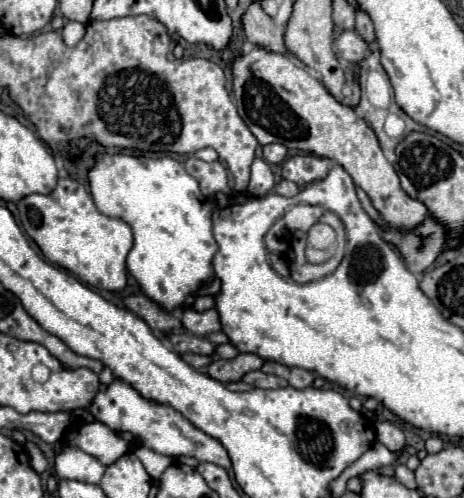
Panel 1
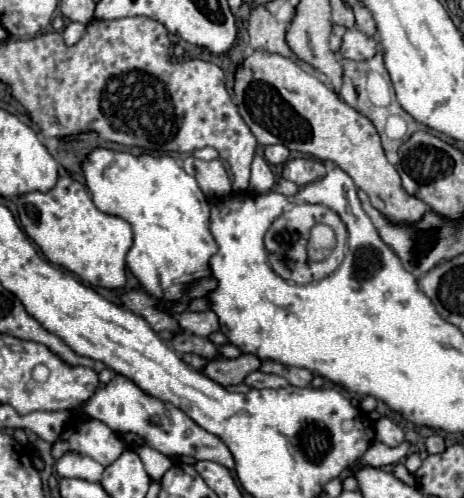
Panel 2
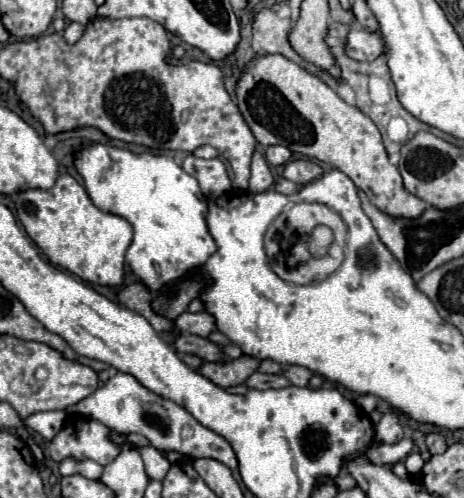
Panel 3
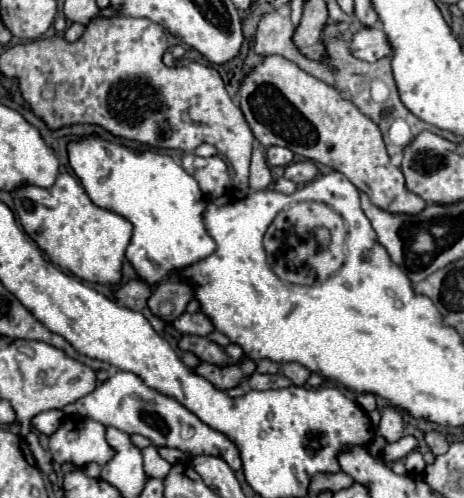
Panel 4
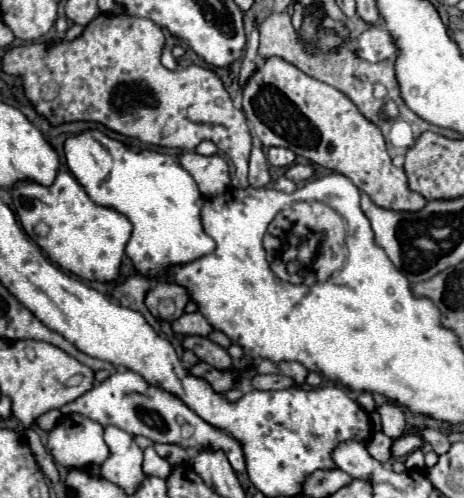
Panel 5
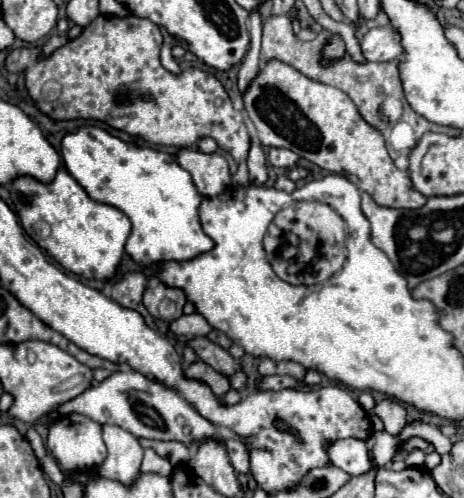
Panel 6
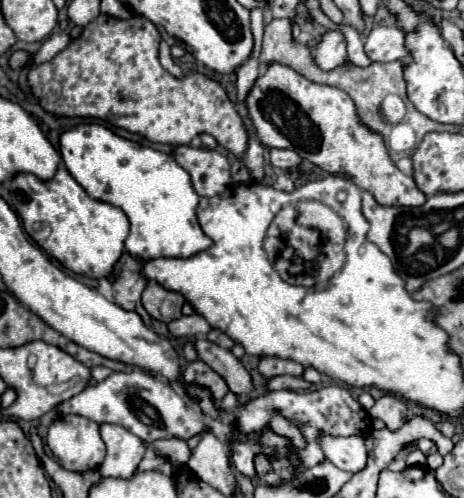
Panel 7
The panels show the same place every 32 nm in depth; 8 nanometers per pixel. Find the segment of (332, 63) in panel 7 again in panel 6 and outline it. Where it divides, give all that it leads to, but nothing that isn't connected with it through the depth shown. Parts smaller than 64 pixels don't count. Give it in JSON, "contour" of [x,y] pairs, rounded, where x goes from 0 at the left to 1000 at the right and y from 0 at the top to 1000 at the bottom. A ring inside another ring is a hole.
{"contour":[[[716,72],[716,84],[711,88],[703,88],[703,96],[698,96],[698,129],[711,129],[711,120],[724,120],[724,116],[733,116],[737,108],[741,108],[741,84],[733,80],[733,72]]]}

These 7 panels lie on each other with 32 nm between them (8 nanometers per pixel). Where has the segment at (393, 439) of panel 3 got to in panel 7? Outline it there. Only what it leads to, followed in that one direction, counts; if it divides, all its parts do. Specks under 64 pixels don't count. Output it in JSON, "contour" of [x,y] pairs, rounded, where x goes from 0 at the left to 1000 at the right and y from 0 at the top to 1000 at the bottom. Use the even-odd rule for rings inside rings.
{"contour":[[[832,791],[802,815],[802,823],[793,823],[793,831],[802,839],[828,843],[836,863],[853,863],[875,847],[875,811],[853,795]]]}

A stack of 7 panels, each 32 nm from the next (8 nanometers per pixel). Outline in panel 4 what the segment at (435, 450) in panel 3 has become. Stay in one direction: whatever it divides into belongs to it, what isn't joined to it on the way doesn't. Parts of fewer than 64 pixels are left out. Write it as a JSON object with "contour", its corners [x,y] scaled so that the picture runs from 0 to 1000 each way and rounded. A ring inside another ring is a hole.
{"contour":[[[920,867],[916,869],[916,886],[927,902],[940,916],[944,912],[957,912],[966,904],[966,888],[961,888],[961,876],[948,871],[948,867]]]}

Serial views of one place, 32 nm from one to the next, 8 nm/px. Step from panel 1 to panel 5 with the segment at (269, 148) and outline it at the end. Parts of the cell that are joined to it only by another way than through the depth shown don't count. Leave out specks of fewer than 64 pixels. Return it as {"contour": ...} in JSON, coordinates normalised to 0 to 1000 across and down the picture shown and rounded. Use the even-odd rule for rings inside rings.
{"contour":[[[578,297],[573,317],[578,317],[578,325],[586,333],[612,333],[612,337],[621,337],[621,333],[634,329],[638,309],[629,301],[621,301],[621,297]]]}

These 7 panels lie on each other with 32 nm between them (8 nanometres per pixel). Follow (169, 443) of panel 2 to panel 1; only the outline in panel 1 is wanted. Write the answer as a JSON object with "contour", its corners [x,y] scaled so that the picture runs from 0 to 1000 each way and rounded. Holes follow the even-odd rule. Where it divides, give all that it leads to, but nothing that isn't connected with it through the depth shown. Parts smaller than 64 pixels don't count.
{"contour":[[[250,759],[228,783],[216,783],[190,823],[203,831],[203,839],[211,847],[228,851],[246,867],[280,867],[289,880],[302,884],[306,896],[315,896],[315,900],[323,900],[323,904],[332,904],[341,912],[375,916],[375,920],[384,920],[384,916],[418,916],[431,928],[453,928],[453,932],[466,932],[466,936],[478,936],[478,940],[496,944],[491,908],[478,900],[478,892],[470,884],[461,884],[448,871],[440,871],[435,863],[418,859],[371,815],[310,803],[267,763]]]}

